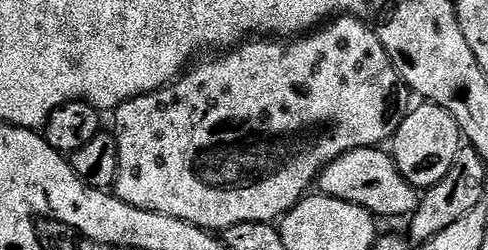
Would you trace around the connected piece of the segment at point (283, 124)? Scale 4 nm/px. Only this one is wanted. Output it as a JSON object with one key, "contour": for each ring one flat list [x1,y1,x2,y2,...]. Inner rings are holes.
{"contour":[[338,17,333,21,327,22,325,25,319,26,317,29,309,32,305,37,290,37,285,41,279,41,274,37,258,37,253,41,243,42,241,45,233,48,223,59,206,59,203,63,195,62,193,66,189,68,185,73,178,76,173,83,168,87,161,87,158,91,153,91,147,95,141,95,136,97,132,101,128,101,124,105,120,105,113,112,112,118,118,122,118,131,116,130,116,138,118,141,118,152,120,153,120,169,118,170,118,176,114,182,112,191,117,195,119,199,123,199,128,205,132,205,136,209,144,209,145,211,155,211,161,215,167,215,168,217,176,217,180,221,188,221,192,225,201,227,204,231,211,233,225,233,232,225,240,225,241,223,274,223,281,220,283,215,287,215,288,212,300,202,302,198,315,186,318,174,329,165,332,161,336,161,336,157,340,157,344,153,348,153,352,149,360,149,361,147,378,147,379,145,391,138,394,132,398,130,403,119,408,114,408,106,406,102,412,99,411,92,408,90,405,83,403,83,400,73,392,65,392,61,388,57,388,53,384,49,384,45,380,41,377,30,373,26,370,27,366,23,361,23,361,18,358,17]]}

